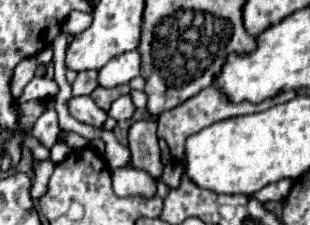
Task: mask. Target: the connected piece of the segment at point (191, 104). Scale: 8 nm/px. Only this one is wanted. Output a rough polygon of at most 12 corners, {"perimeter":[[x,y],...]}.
{"perimeter":[[214,86],[158,118],[172,158],[186,168],[188,136],[294,96],[230,104]]}

